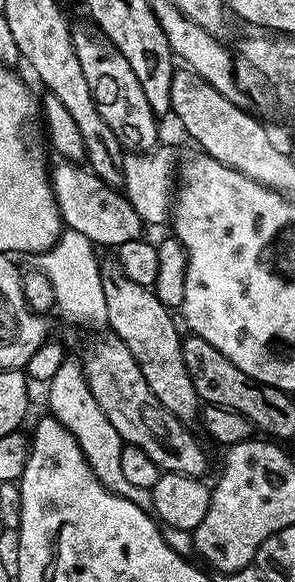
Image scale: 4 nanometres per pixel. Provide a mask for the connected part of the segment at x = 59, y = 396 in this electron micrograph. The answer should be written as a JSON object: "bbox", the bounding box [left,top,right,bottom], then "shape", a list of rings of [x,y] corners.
{"bbox":[46,362,150,509],"shape":[[[64,362],[61,370],[57,370],[57,374],[53,374],[53,378],[46,388],[47,404],[51,407],[48,408],[50,415],[54,416],[55,420],[79,443],[84,458],[97,474],[99,481],[107,487],[108,492],[116,492],[129,502],[133,502],[141,508],[150,509],[150,491],[146,488],[132,486],[121,471],[121,450],[124,442],[117,434],[117,430],[113,430],[113,422],[109,422],[109,418],[105,418],[105,414],[101,410],[101,406],[97,406],[97,398],[93,398],[93,394],[89,390],[82,367],[78,363]]]}

